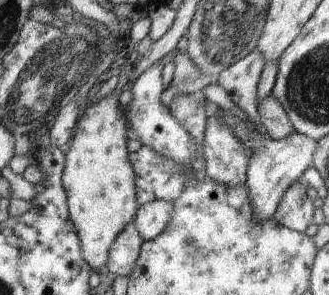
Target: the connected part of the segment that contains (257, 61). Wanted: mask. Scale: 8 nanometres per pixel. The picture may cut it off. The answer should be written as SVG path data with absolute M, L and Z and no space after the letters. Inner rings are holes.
M257 50L251 51L251 54L247 55L245 59L225 69L219 75L216 84L223 87L229 95L229 99L249 115L249 119L256 124L257 131L267 139L271 139L267 130L259 123L257 105L257 85L264 65L265 59L261 53Z

